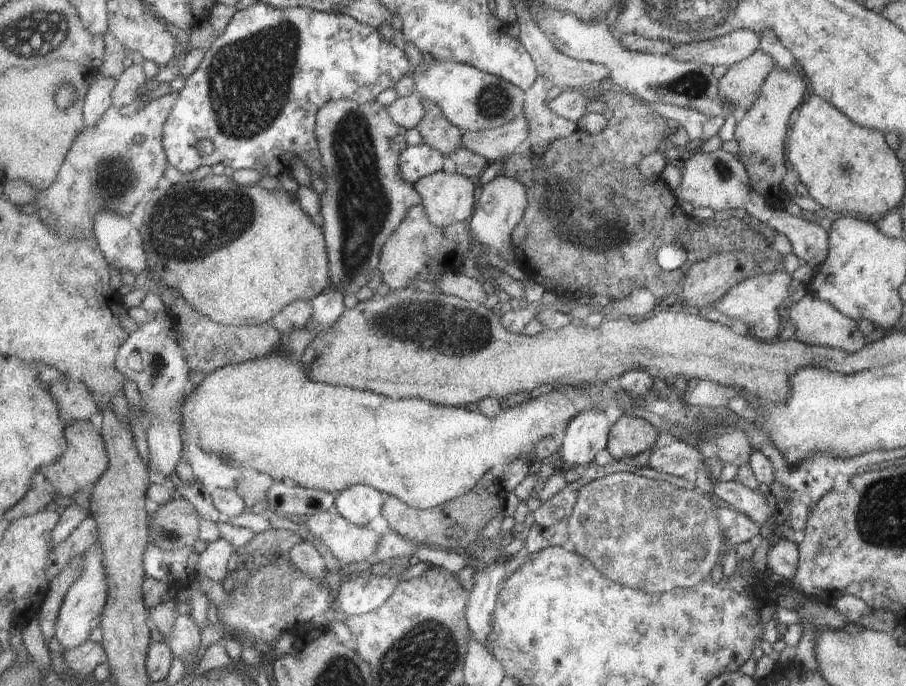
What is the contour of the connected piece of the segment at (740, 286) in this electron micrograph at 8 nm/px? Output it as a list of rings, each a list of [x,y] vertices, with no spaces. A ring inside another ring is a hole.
[[[785,270],[755,275],[743,279],[729,288],[720,300],[714,304],[713,309],[736,322],[733,327],[741,330],[742,333],[749,334],[762,341],[776,340],[777,330],[779,330],[779,308],[789,302],[793,285],[794,281]]]

